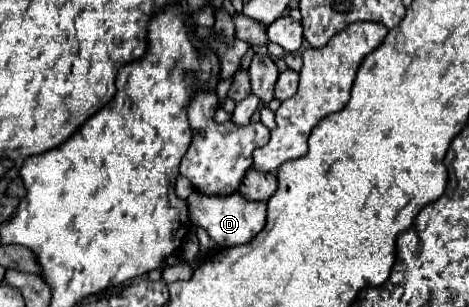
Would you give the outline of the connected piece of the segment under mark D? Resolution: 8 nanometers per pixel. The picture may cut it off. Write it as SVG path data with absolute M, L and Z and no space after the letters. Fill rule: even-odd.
M191 193L187 197L187 205L189 205L191 223L203 227L209 233L209 237L221 247L249 243L265 227L265 219L267 219L265 201L247 201L239 193L231 193L225 197L209 197L201 193Z

